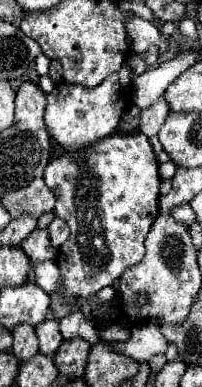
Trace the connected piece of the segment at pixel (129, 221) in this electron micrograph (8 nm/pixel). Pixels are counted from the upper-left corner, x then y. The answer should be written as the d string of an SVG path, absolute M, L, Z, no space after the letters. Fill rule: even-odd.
M114 133L108 135L108 139L102 139L100 143L94 143L92 147L84 147L84 151L68 153L64 157L58 157L48 163L44 171L44 183L50 191L56 195L56 217L64 219L70 225L70 239L60 247L60 255L56 257L56 263L60 259L60 271L64 277L64 293L52 297L52 313L54 317L62 319L70 311L82 311L88 319L98 321L100 315L106 311L106 305L92 305L92 295L100 291L106 285L112 285L120 275L142 261L144 257L144 239L158 215L158 187L160 187L160 175L158 175L158 163L152 153L150 139L142 133ZM76 297L84 303L70 305L68 301Z

